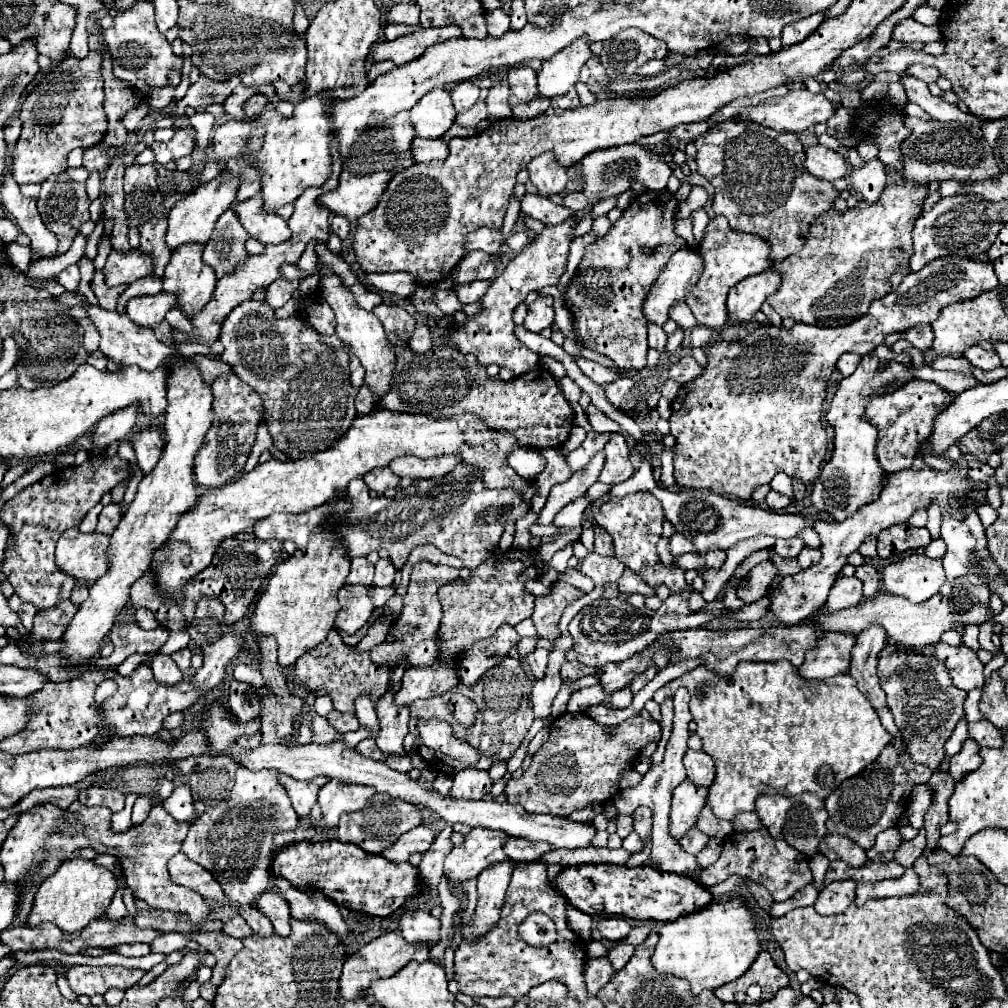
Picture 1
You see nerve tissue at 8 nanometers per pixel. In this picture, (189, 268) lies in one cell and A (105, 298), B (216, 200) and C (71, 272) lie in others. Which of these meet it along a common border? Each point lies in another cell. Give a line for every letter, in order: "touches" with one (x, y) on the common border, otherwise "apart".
A: apart
B: touches (186, 244)
C: apart

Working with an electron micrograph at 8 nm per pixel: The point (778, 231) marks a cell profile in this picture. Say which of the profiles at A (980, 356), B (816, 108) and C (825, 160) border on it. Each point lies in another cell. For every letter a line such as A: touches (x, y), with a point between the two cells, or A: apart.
A: apart
B: touches (767, 126)
C: touches (811, 172)

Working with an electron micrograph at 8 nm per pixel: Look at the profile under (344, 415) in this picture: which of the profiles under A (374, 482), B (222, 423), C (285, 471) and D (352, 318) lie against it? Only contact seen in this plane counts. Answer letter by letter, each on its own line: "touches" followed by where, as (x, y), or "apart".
A: apart
B: touches (253, 390)
C: touches (326, 448)
D: touches (347, 351)

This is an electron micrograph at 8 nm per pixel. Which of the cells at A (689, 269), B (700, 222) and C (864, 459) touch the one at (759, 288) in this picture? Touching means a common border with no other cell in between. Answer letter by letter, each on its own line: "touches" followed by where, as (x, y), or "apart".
A: apart
B: apart
C: apart

